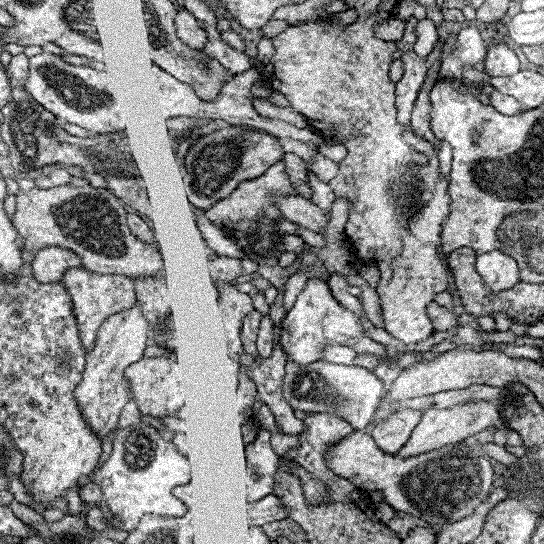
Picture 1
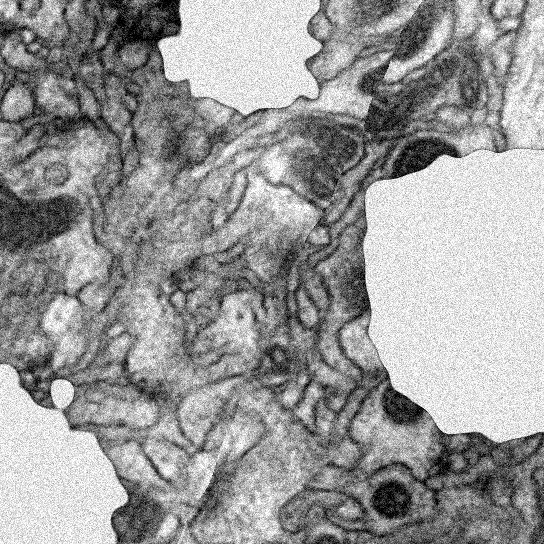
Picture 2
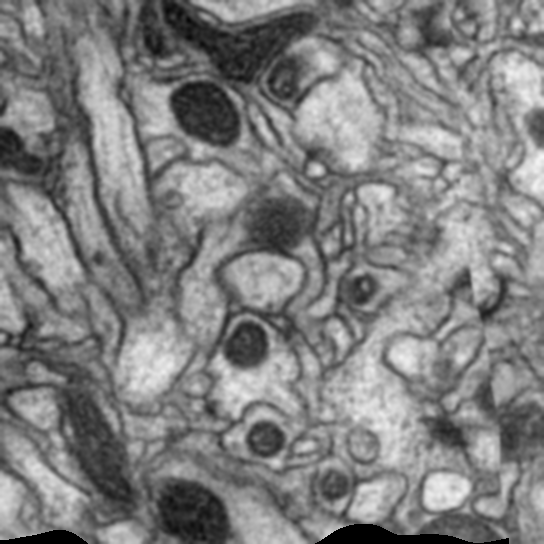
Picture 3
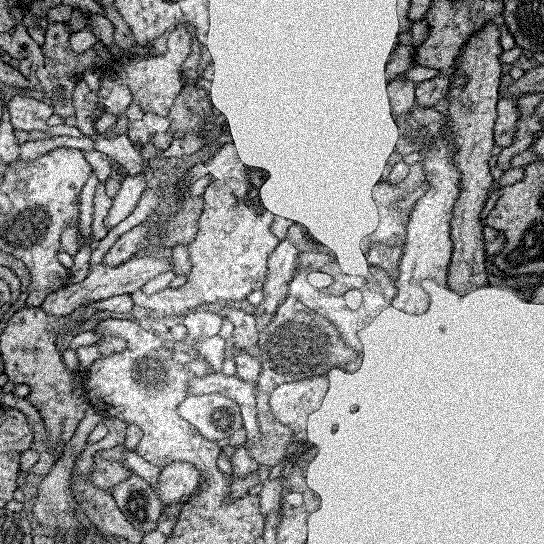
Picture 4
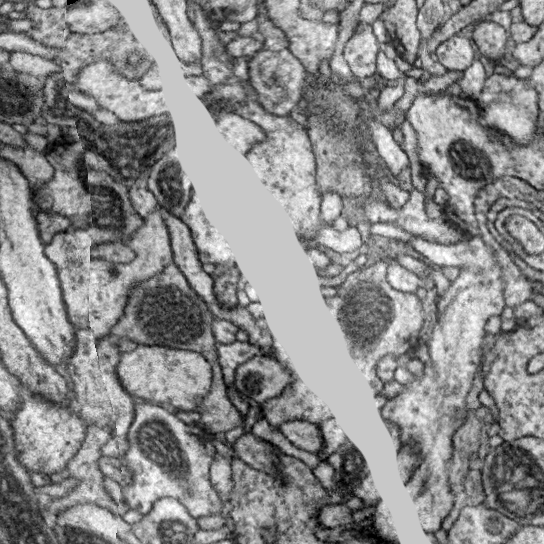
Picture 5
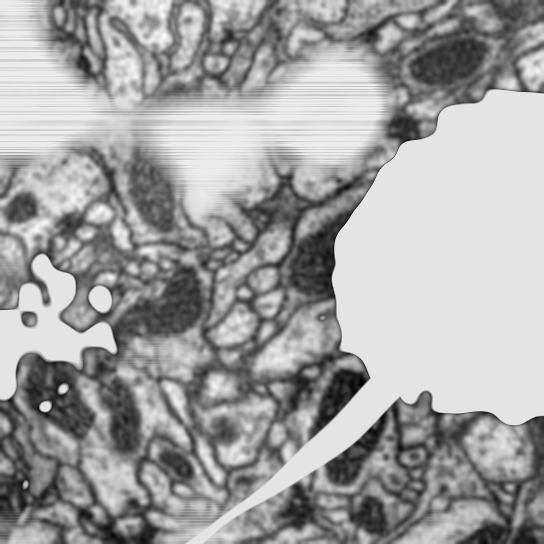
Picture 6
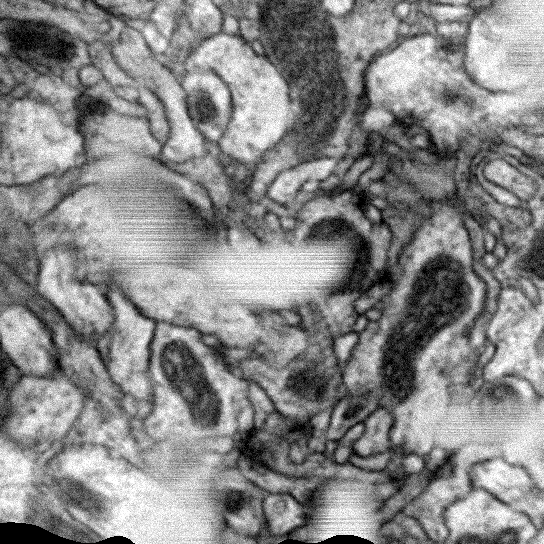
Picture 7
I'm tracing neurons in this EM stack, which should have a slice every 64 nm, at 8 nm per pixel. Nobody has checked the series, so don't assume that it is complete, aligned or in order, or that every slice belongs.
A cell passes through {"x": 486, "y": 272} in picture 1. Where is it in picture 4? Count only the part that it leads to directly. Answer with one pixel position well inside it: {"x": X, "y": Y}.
{"x": 28, "y": 348}

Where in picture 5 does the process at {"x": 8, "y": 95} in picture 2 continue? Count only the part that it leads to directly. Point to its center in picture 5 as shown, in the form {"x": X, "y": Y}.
{"x": 490, "y": 39}

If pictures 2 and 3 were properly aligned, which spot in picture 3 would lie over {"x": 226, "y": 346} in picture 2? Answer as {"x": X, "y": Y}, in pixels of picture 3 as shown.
{"x": 396, "y": 236}

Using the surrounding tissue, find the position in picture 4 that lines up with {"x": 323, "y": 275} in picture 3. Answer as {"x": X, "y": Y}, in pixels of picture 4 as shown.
{"x": 255, "y": 402}

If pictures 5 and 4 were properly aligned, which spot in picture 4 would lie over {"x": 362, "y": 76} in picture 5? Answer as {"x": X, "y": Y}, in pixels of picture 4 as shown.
{"x": 143, "y": 141}

